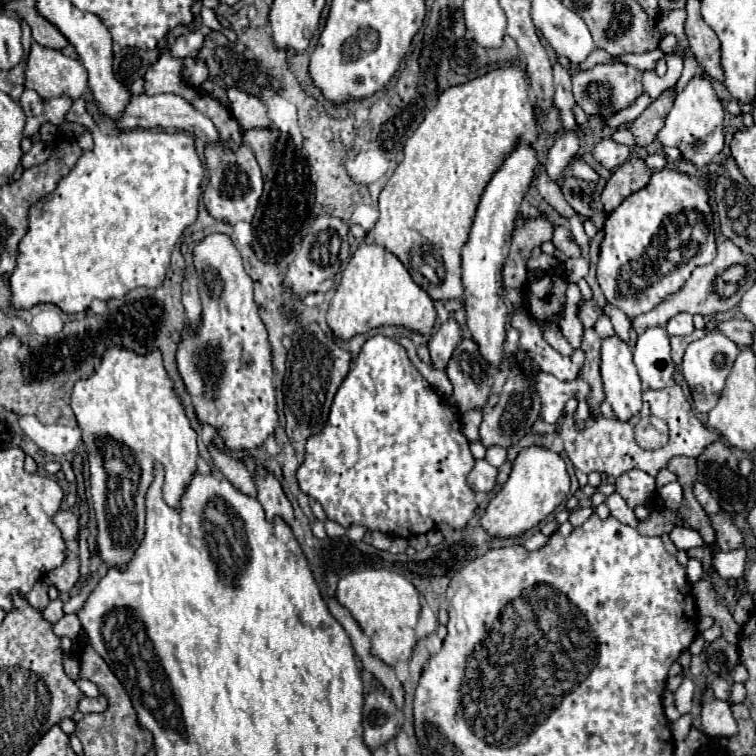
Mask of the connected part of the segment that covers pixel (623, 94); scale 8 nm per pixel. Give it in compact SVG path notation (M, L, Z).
M597 64L585 72L573 72L573 96L587 116L609 116L619 108L631 106L641 94L641 70L633 70L627 64Z

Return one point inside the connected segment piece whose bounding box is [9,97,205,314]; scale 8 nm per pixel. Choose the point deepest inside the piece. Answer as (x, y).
(110, 226)

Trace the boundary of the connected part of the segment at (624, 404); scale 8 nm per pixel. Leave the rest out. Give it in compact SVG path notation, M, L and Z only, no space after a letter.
M617 336L605 340L601 346L601 376L615 418L633 418L641 410L641 378L629 346Z

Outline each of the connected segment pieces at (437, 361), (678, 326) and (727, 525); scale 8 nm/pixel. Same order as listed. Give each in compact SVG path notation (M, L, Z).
M449 318L445 324L441 324L441 328L433 334L431 342L429 342L429 354L431 354L431 368L439 368L439 370L445 370L447 368L447 362L457 346L457 342L461 340L461 330L459 330L459 324Z
M677 314L667 322L667 332L669 336L685 336L691 334L693 328L693 316L691 314Z
M719 510L717 514L709 514L709 522L715 530L715 540L721 550L743 548L743 534L735 526L731 514L727 514L725 510Z

